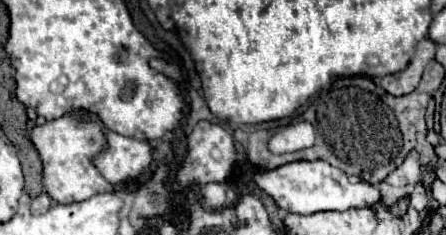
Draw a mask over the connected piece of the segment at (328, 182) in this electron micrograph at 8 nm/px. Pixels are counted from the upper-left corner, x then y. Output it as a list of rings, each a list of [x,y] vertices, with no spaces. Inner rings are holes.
[[[297,161],[281,165],[273,171],[263,171],[255,175],[255,183],[275,199],[281,209],[299,215],[311,215],[317,211],[347,211],[351,207],[373,207],[377,205],[383,195],[379,189],[367,181],[349,183],[347,175],[329,165],[327,161]]]

